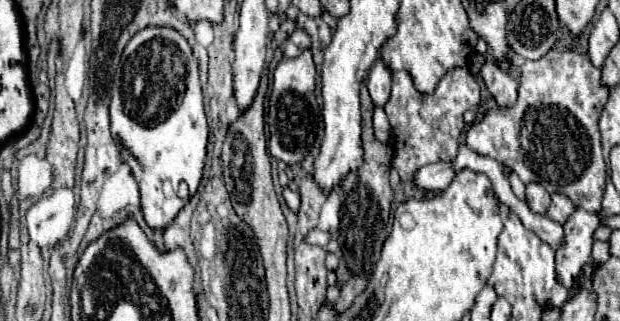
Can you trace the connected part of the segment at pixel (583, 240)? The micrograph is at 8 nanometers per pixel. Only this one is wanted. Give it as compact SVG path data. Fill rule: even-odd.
M577 208L563 226L565 244L555 254L555 268L557 268L557 280L567 290L575 284L577 276L581 274L581 268L591 260L593 232L597 228L599 228L599 216L583 208Z

